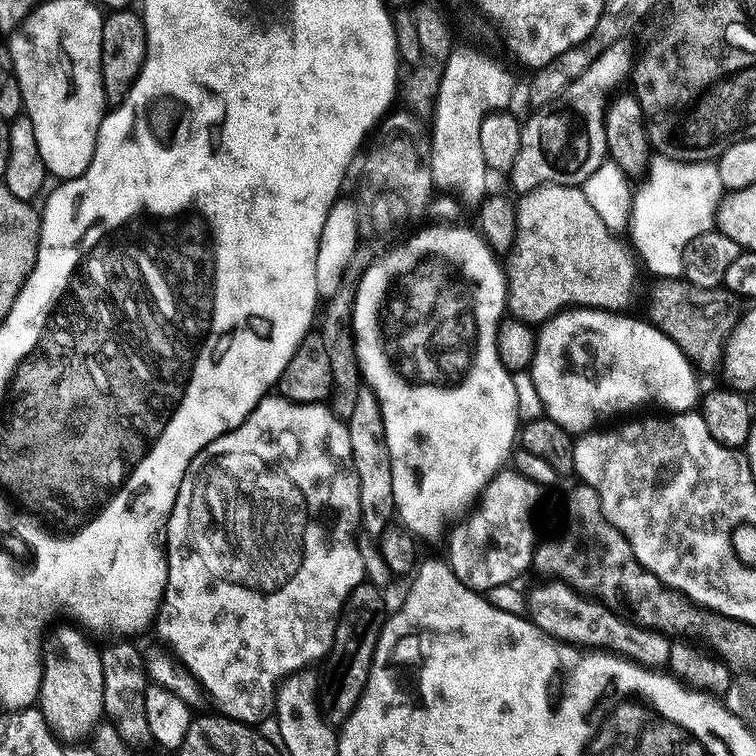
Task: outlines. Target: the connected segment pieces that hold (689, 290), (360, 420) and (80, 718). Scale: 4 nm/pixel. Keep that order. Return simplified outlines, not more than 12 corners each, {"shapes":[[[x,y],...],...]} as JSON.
{"shapes":[[[656,278],[649,324],[693,365],[717,363],[738,319],[723,287]],[[375,391],[346,423],[360,482],[363,531],[394,516],[394,474]],[[58,633],[38,709],[61,741],[105,719],[101,649]]]}

